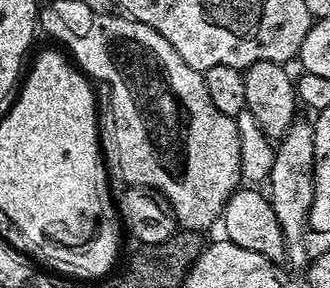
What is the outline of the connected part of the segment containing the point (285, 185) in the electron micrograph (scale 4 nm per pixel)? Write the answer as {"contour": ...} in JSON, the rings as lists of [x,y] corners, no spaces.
{"contour":[[[297,121],[275,144],[276,156],[266,180],[266,194],[272,203],[274,217],[282,225],[282,237],[287,262],[300,269],[307,268],[310,262],[308,247],[304,238],[310,235],[308,214],[314,199],[314,126],[311,122]]]}

